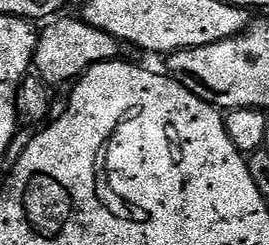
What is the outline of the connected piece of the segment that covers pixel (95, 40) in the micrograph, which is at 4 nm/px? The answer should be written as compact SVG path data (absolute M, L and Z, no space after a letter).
M63 19L48 22L43 31L40 30L35 44L34 70L49 85L61 85L72 82L95 63L114 62L120 58L122 44L111 34L94 29L82 19Z

